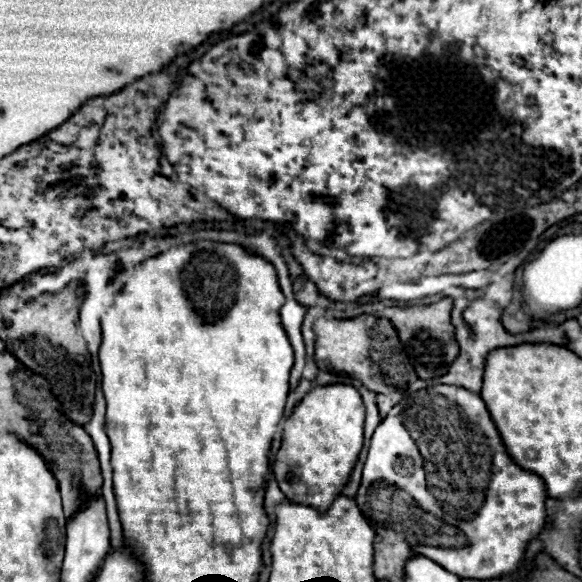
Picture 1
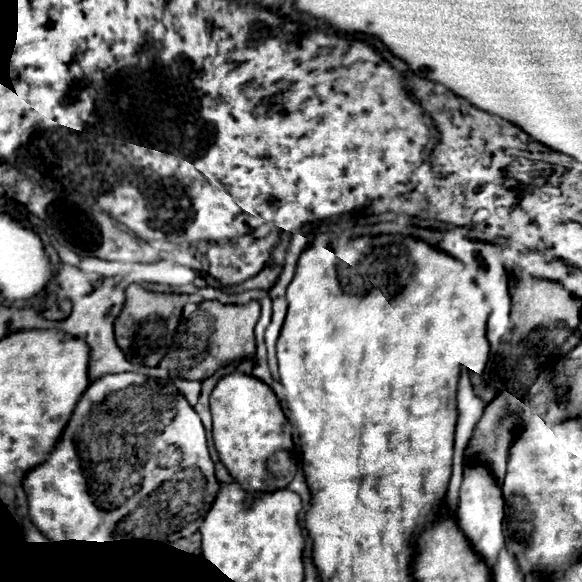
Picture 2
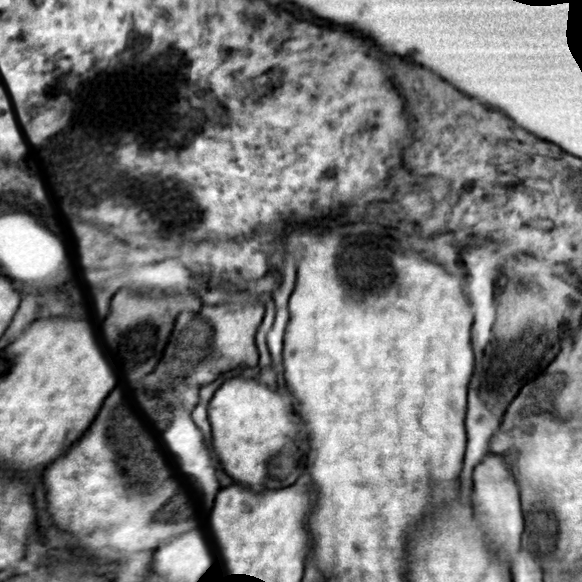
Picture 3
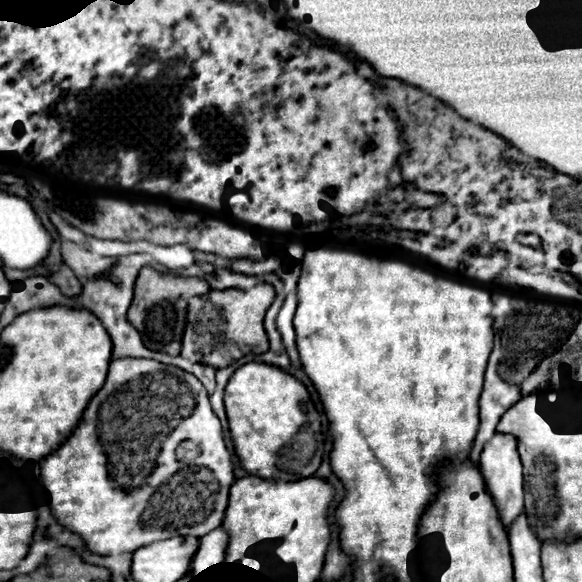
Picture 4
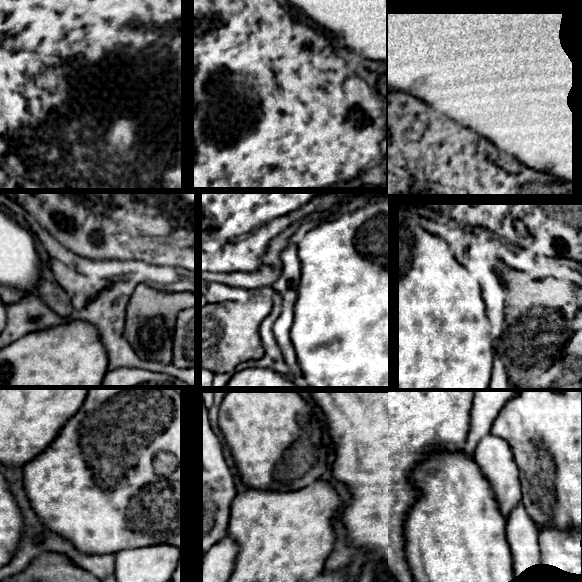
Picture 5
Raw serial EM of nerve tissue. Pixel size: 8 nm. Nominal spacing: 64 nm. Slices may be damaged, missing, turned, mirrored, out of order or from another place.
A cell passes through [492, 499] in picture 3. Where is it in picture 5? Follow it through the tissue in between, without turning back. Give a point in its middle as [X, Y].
[493, 455]

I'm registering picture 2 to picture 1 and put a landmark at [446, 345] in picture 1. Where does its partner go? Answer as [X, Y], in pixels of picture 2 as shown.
[126, 337]

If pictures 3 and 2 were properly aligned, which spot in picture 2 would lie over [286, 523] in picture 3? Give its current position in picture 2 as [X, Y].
[287, 522]

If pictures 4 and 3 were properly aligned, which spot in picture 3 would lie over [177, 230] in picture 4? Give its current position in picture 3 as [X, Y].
[169, 244]

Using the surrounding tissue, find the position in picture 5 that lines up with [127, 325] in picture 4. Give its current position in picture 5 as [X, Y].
[119, 343]

